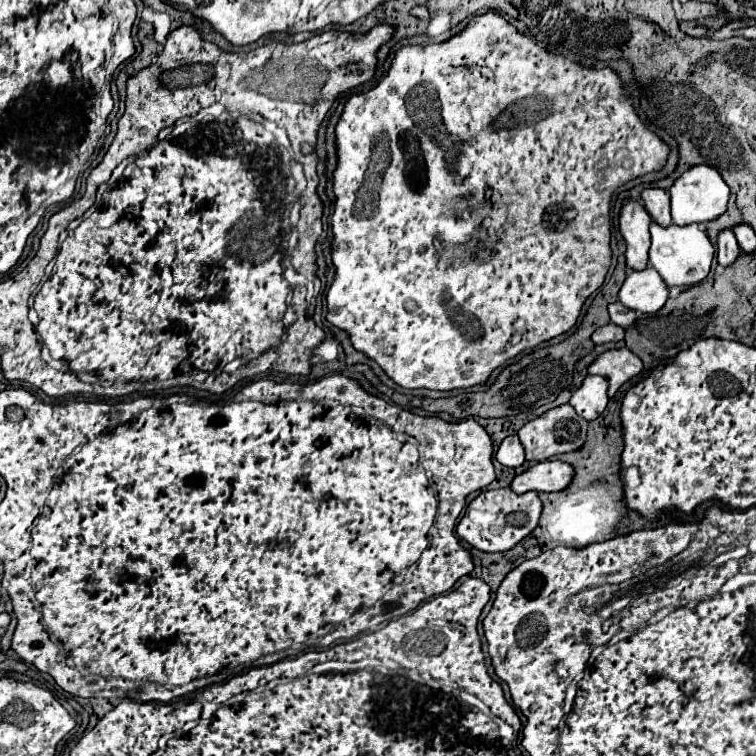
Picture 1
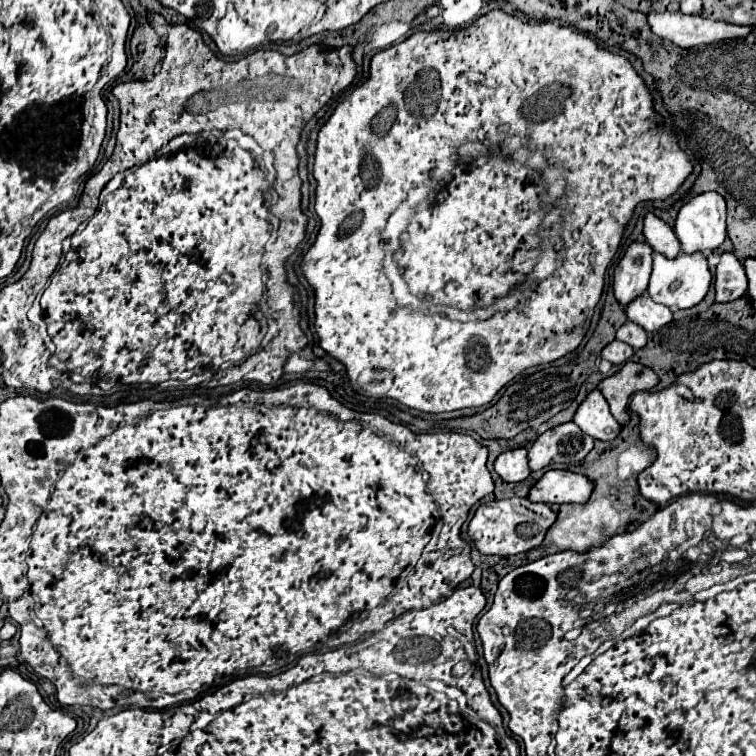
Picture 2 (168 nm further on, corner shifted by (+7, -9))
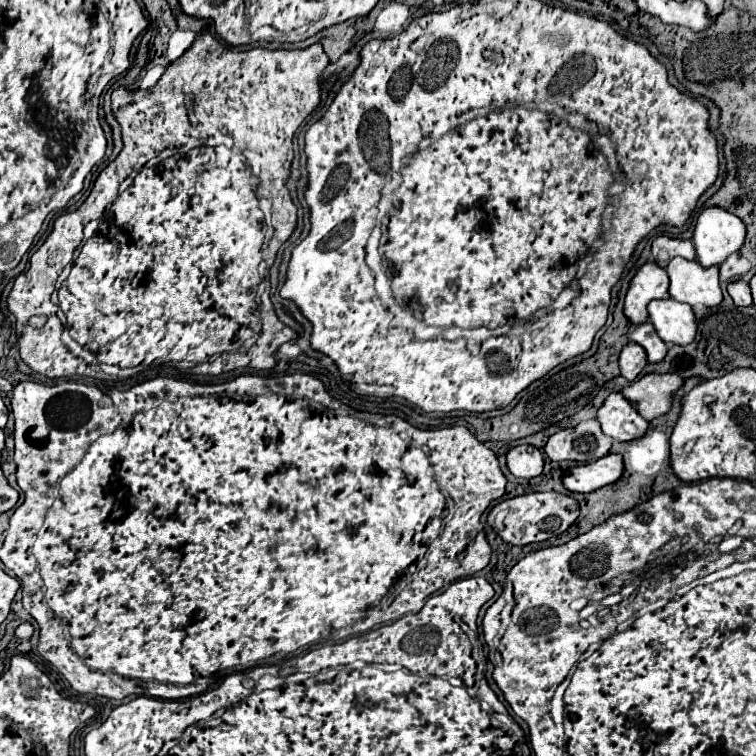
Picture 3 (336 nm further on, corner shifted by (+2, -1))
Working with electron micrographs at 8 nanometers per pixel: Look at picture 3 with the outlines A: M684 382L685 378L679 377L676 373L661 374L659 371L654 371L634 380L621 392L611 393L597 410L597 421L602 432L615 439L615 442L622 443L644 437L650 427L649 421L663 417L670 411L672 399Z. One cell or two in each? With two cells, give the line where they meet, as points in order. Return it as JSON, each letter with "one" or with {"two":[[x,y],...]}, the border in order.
{"A":{"two":[[621,392],[634,407],[648,421]]}}

